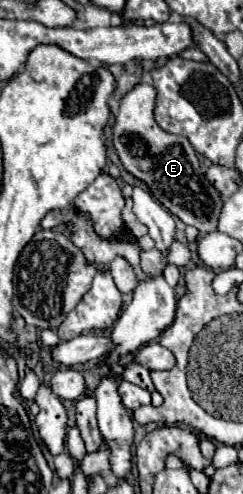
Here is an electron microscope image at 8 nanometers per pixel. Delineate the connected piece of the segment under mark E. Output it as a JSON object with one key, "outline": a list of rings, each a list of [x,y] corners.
{"outline":[[[138,84],[120,102],[120,112],[112,130],[114,148],[130,174],[142,180],[152,196],[164,204],[184,224],[198,228],[200,234],[216,232],[220,210],[224,206],[222,194],[204,178],[198,156],[192,144],[182,134],[168,134],[160,130],[156,118],[156,88],[150,84]]]}

